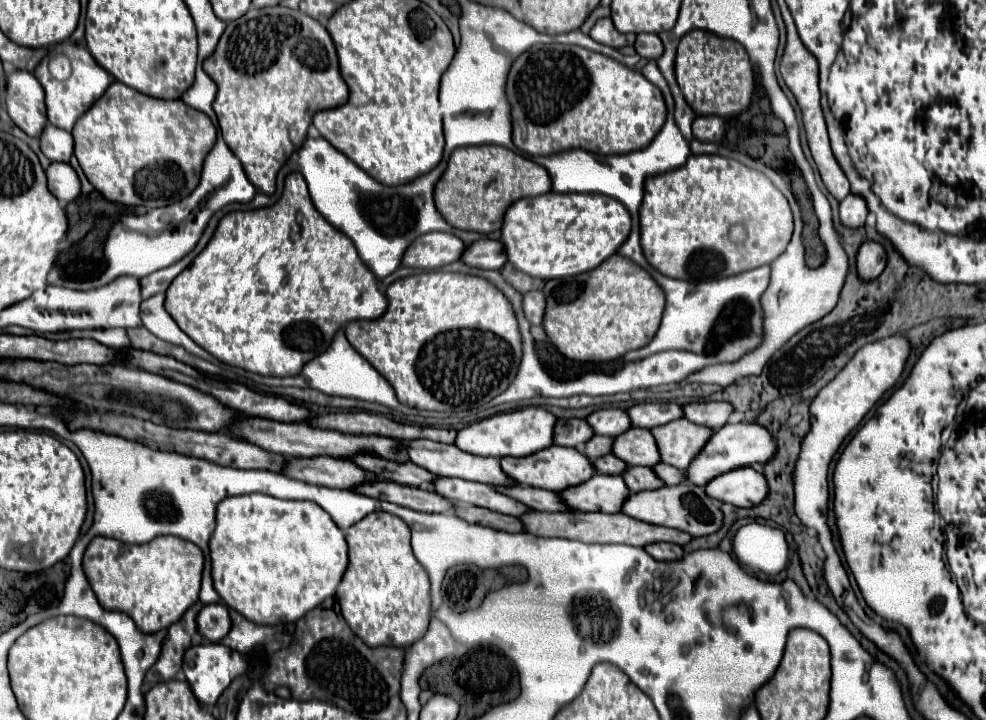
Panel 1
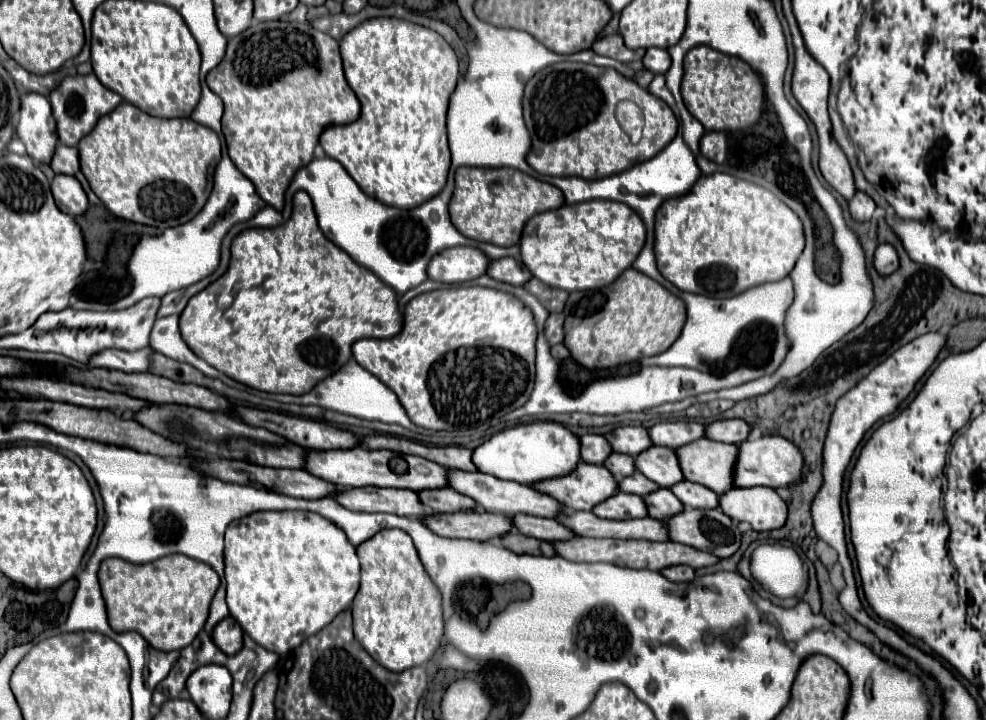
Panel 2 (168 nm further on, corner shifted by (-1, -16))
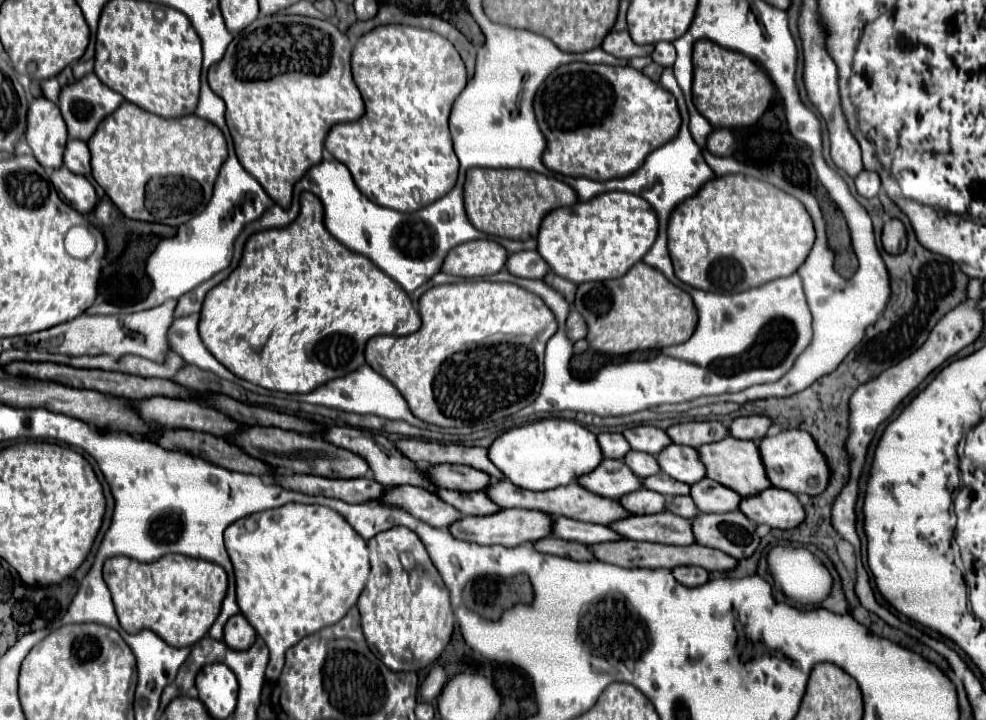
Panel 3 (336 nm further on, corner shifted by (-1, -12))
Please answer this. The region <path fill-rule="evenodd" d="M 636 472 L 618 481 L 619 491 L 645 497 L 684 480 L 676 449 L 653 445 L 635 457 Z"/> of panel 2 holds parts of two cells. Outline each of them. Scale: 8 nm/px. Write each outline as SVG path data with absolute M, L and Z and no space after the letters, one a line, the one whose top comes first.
M653 445L635 457L636 471L663 489L684 480L676 449Z
M636 471L631 476L623 478L618 481L619 491L627 492L629 494L638 494L638 496L645 497L651 495L651 493L659 490L660 486L650 481L645 475Z

